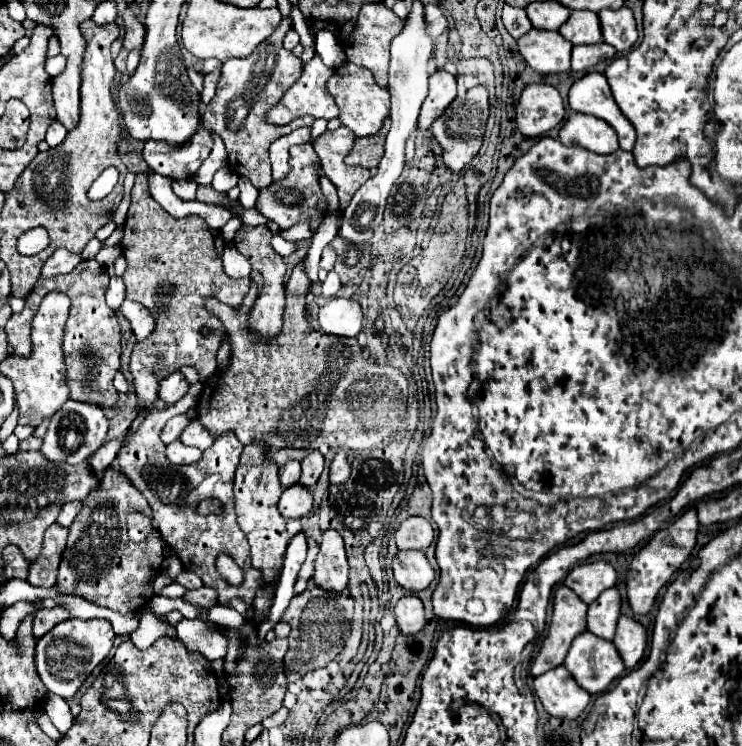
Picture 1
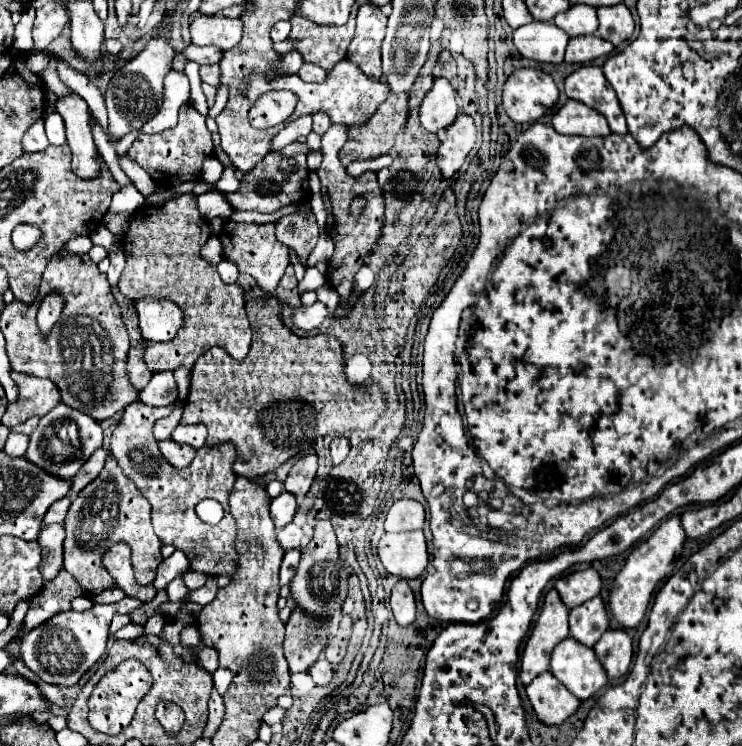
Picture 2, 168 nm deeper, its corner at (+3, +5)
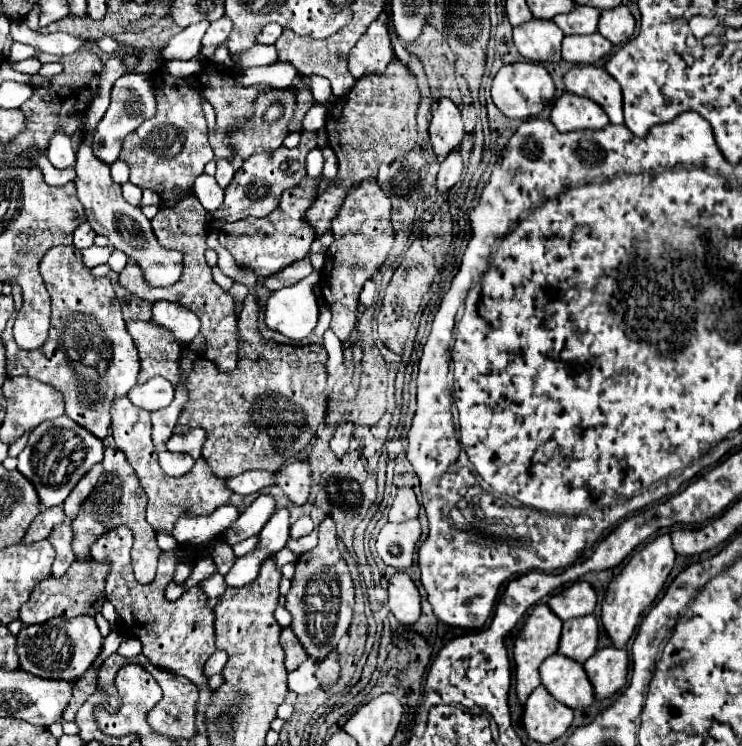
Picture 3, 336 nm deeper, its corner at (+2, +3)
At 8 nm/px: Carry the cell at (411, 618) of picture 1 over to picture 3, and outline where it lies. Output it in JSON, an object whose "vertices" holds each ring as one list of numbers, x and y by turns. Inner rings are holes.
{"vertices":[[395,572,389,580,389,608,401,624,415,624,421,616,421,594,407,572]]}

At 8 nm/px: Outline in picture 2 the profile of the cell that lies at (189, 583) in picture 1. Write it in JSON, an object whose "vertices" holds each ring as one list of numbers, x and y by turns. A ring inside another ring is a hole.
{"vertices":[[113,588,110,590,105,590,98,595,95,595,92,601,94,604,112,604,119,602,125,597,126,594,121,589]]}

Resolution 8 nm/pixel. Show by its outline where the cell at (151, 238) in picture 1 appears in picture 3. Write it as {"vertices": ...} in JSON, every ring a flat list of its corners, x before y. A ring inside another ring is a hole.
{"vertices":[[187,196,173,208,161,208,157,212,157,216,151,220,151,226,153,226,153,232,155,232,159,244,165,248,181,250,185,256,183,258,183,276,175,286,151,288,143,280,141,268,135,262,127,262,127,266,119,274,119,284,143,300,149,300,149,302,169,300,169,302,177,302,185,308,191,308,199,316,201,334,207,340,205,358,211,360,217,366,217,370,231,372,237,366,237,346,239,346,239,342,237,342,237,314,235,314,233,298,213,282,211,268,207,266,207,260,205,260,205,250,207,250,205,214,207,214,207,210,201,206,201,202,195,196]]}

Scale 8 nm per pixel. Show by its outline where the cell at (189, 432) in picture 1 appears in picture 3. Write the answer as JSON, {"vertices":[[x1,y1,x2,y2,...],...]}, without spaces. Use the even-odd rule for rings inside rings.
{"vertices":[[195,428,191,432,185,434,175,434,167,440,167,450,171,452,183,452,183,454,191,454,195,460,201,456,201,446,205,442,207,434,203,428]]}

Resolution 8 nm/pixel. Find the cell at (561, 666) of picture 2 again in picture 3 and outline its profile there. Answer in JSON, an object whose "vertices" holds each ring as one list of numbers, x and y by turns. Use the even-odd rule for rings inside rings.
{"vertices":[[563,654,549,656,539,666,539,678,557,702,573,710,595,702,595,694,583,666]]}

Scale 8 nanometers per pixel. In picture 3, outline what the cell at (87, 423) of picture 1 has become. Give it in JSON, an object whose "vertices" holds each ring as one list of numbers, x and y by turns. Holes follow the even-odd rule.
{"vertices":[[63,416,53,422,43,422,39,428,35,428,29,434,27,446,17,456,17,460,17,470,35,486,41,506,51,508,63,504,69,492,77,486,77,482,97,462,103,460,103,444,99,438,75,424,69,416]]}

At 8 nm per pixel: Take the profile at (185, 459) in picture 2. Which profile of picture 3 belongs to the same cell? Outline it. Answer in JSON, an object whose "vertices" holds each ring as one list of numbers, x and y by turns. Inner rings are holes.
{"vertices":[[163,450,163,452,159,452,159,464,161,464,163,472,169,476,183,476,193,468,195,460,189,454,181,454,181,452,175,454,175,452]]}

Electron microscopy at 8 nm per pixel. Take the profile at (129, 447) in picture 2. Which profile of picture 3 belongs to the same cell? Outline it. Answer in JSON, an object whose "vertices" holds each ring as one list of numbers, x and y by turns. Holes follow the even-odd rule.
{"vertices":[[127,396,115,398,115,402,111,402,111,430,117,448,127,456,127,462,133,466,147,494,147,522,155,528,155,532,171,534,175,520,183,514,183,510,191,510,195,516,207,516,221,504,227,504,231,490,225,486,225,480,211,474,211,468,203,458,199,458,193,470,181,478,171,478,161,470,155,446,151,442,151,412,133,406]]}

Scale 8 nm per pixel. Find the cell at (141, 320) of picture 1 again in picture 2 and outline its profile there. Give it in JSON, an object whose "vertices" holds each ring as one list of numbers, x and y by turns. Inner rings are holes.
{"vertices":[[142,298,134,302,144,340,172,340,182,326,182,310,170,300]]}

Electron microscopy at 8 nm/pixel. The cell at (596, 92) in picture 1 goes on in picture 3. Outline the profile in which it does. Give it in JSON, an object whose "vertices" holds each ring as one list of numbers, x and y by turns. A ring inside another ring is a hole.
{"vertices":[[575,66,565,76,563,82,569,92,577,96,587,96,597,102,609,116,613,124,623,124,623,102,619,94,619,82,597,66]]}

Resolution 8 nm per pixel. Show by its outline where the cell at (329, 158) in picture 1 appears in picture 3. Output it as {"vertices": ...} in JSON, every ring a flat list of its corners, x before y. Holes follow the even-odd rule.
{"vertices":[[363,180,347,192,347,198,331,224,335,242,327,250,327,260,321,270,321,292,333,312,331,330,341,342,347,342,357,322,357,304,363,284,385,264,393,246,391,228,391,200,383,194,377,180]]}

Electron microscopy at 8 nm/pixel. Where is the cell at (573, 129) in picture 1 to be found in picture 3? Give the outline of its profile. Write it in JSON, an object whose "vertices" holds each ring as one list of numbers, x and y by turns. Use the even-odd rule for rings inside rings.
{"vertices":[[565,92,555,100,551,122,559,132,571,132,579,128,599,130,609,122,609,118,603,108,597,106,593,100]]}

